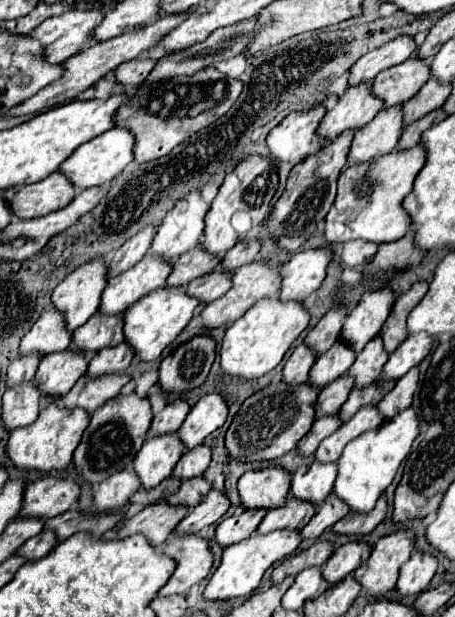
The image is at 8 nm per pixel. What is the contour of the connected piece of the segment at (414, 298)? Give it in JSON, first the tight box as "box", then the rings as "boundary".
{"box":[379,281,427,355],"boundary":[[[421,281],[421,283],[415,283],[407,293],[403,293],[397,301],[395,301],[395,305],[393,305],[393,309],[391,309],[391,313],[389,313],[389,317],[387,317],[387,321],[385,321],[385,325],[383,325],[383,329],[381,329],[381,333],[379,333],[379,337],[383,339],[383,347],[385,347],[385,351],[391,355],[397,347],[399,347],[399,343],[407,337],[407,329],[405,329],[405,321],[407,321],[407,317],[409,317],[409,313],[411,313],[411,309],[421,301],[421,297],[427,293],[427,283],[425,281]]]}

